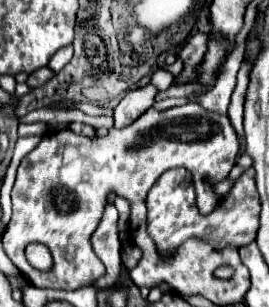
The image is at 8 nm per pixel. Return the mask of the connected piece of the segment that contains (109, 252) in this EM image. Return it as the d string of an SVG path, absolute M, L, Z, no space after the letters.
M112 202L106 204L102 222L98 230L92 236L92 246L98 258L106 266L106 274L94 284L104 290L114 288L120 282L120 272L122 272L122 260L120 260L120 240L118 240L118 210Z

